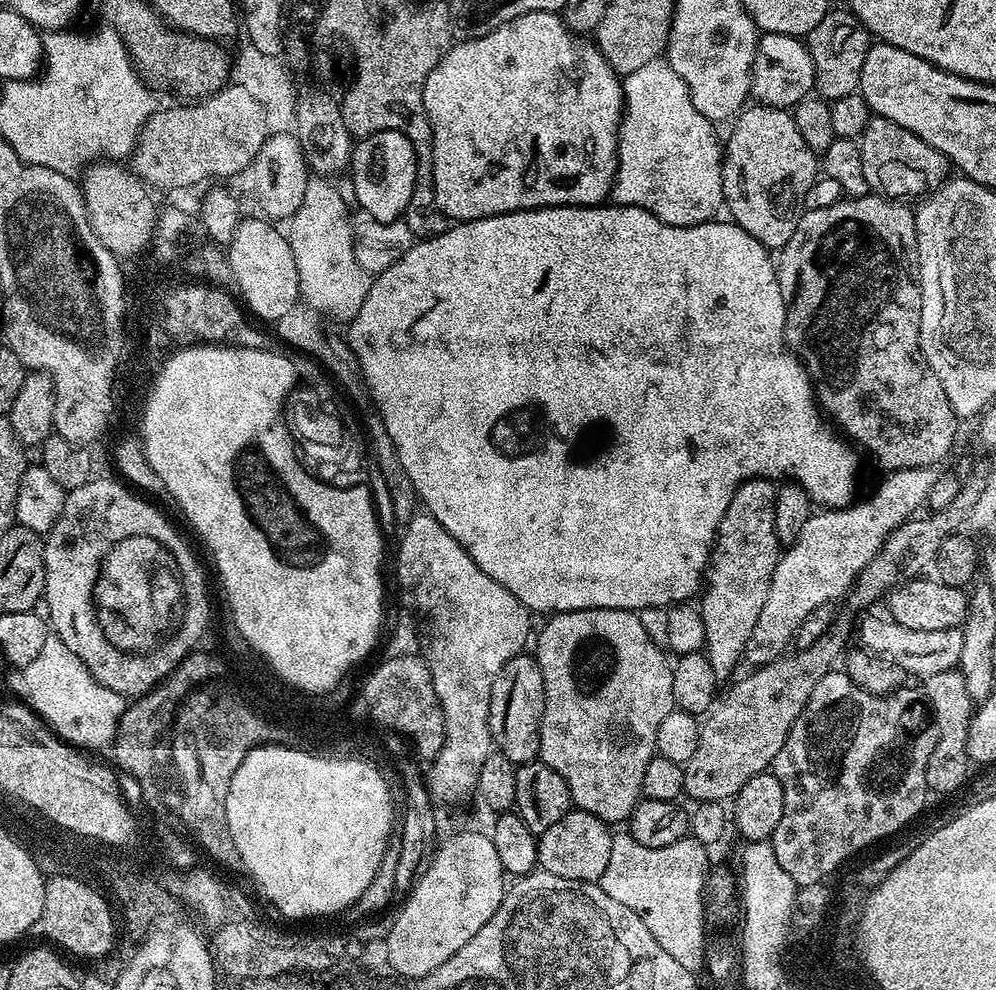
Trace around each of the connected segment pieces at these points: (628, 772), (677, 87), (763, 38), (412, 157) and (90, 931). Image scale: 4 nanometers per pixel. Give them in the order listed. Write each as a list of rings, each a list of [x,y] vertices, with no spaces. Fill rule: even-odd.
[[[580,607],[545,620],[534,649],[544,679],[539,759],[562,774],[577,809],[595,812],[607,822],[627,821],[642,799],[646,762],[657,755],[658,726],[676,704],[673,661],[650,638],[639,615],[624,607]]]
[[[667,59],[648,60],[645,64],[638,65],[628,77],[626,75],[623,77],[622,87],[624,90],[624,115],[620,122],[620,135],[616,137],[616,182],[612,186],[611,195],[621,203],[639,204],[653,210],[668,208],[671,204],[704,204],[707,200],[719,201],[724,195],[722,190],[721,141],[716,141],[716,132],[712,129],[715,128],[713,121],[707,120],[698,110],[698,106],[694,106],[686,82],[682,82],[682,78],[668,65]]]
[[[765,31],[757,39],[752,62],[751,91],[757,101],[791,109],[801,98],[809,95],[817,84],[817,72],[810,50],[799,35]]]
[[[384,129],[361,137],[353,145],[351,172],[354,194],[371,219],[378,221],[396,220],[404,214],[402,212],[405,209],[408,210],[411,207],[413,190],[417,180],[417,160],[413,142],[405,136],[403,130]]]
[[[56,878],[52,882],[50,892],[48,892],[46,912],[40,924],[36,926],[36,930],[38,930],[38,938],[45,940],[48,936],[56,936],[61,949],[66,948],[84,958],[95,958],[96,960],[104,958],[104,950],[112,945],[110,941],[112,924],[110,924],[110,916],[108,916],[104,902],[92,890],[80,886],[74,880],[72,884],[68,884],[68,878]]]

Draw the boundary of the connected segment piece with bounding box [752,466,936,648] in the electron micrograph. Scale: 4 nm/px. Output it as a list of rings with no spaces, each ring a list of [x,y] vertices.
[[[931,467],[904,468],[887,473],[878,488],[864,500],[853,501],[844,508],[830,508],[815,511],[811,518],[798,530],[798,538],[793,544],[781,551],[780,561],[772,575],[772,581],[766,594],[766,602],[762,602],[762,614],[758,614],[758,622],[754,622],[752,640],[765,644],[768,648],[776,648],[779,644],[793,643],[796,632],[817,610],[823,609],[827,600],[843,597],[856,581],[856,576],[874,558],[875,554],[886,542],[887,536],[899,525],[912,518],[927,501],[929,490],[936,474]]]

